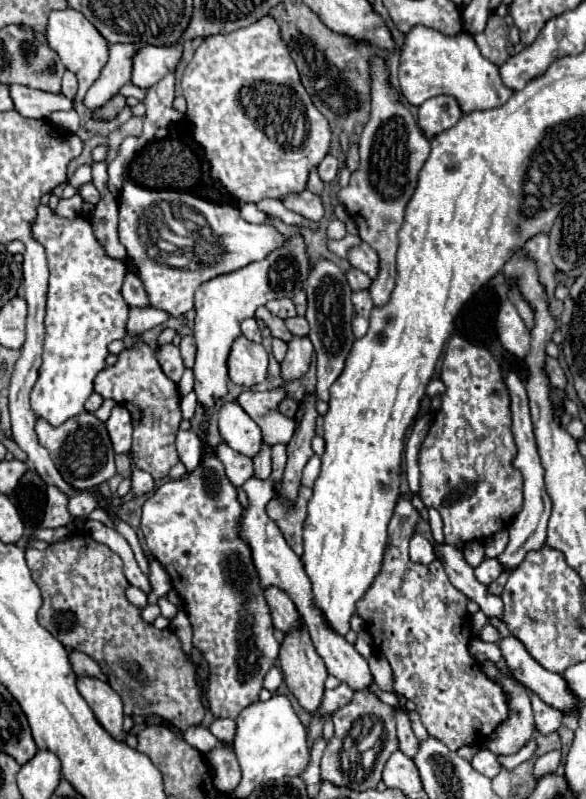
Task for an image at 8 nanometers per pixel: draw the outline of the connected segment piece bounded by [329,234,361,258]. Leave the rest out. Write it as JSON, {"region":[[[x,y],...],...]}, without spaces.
{"region":[[[347,234],[347,236],[341,238],[341,240],[329,240],[329,250],[335,252],[337,256],[341,256],[341,258],[347,258],[349,250],[351,250],[353,246],[359,246],[359,244],[361,244],[361,238],[359,238],[359,236]]]}

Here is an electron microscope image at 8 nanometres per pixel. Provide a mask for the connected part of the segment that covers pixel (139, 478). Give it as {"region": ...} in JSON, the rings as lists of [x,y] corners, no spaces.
{"region":[[[133,464],[132,467],[131,480],[133,480],[133,488],[131,488],[131,492],[127,494],[127,498],[133,498],[133,496],[137,496],[137,494],[151,492],[153,486],[155,486],[155,484],[153,484],[153,476],[151,476],[149,472],[139,470],[135,464]]]}

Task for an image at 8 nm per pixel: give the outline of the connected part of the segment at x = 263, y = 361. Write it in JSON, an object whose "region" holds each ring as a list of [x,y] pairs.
{"region":[[[241,336],[233,342],[227,366],[233,384],[251,388],[267,378],[269,356],[261,344],[255,344],[245,336]]]}

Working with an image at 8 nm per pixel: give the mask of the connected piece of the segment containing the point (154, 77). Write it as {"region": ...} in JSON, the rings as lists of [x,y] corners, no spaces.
{"region":[[[145,46],[133,58],[133,84],[147,90],[183,60],[183,46]]]}

